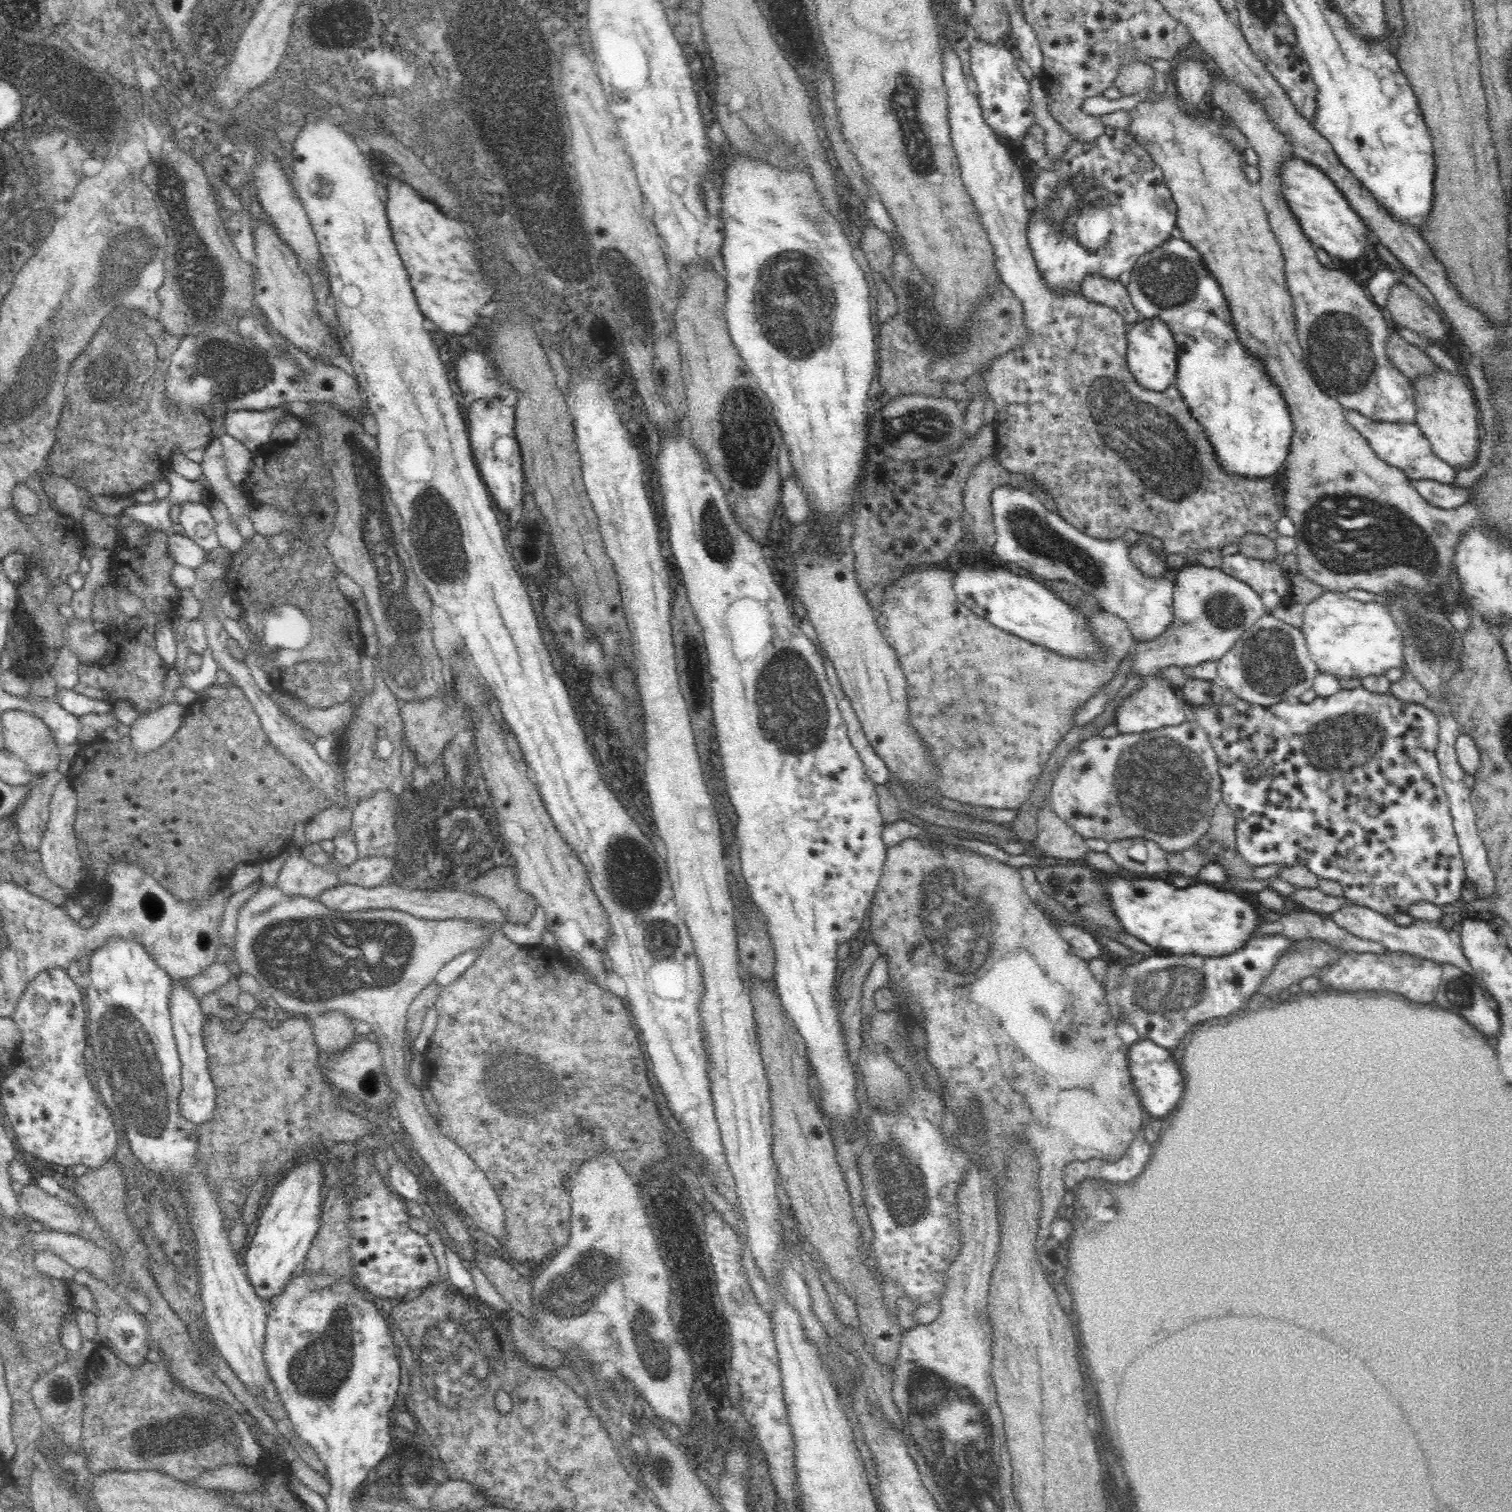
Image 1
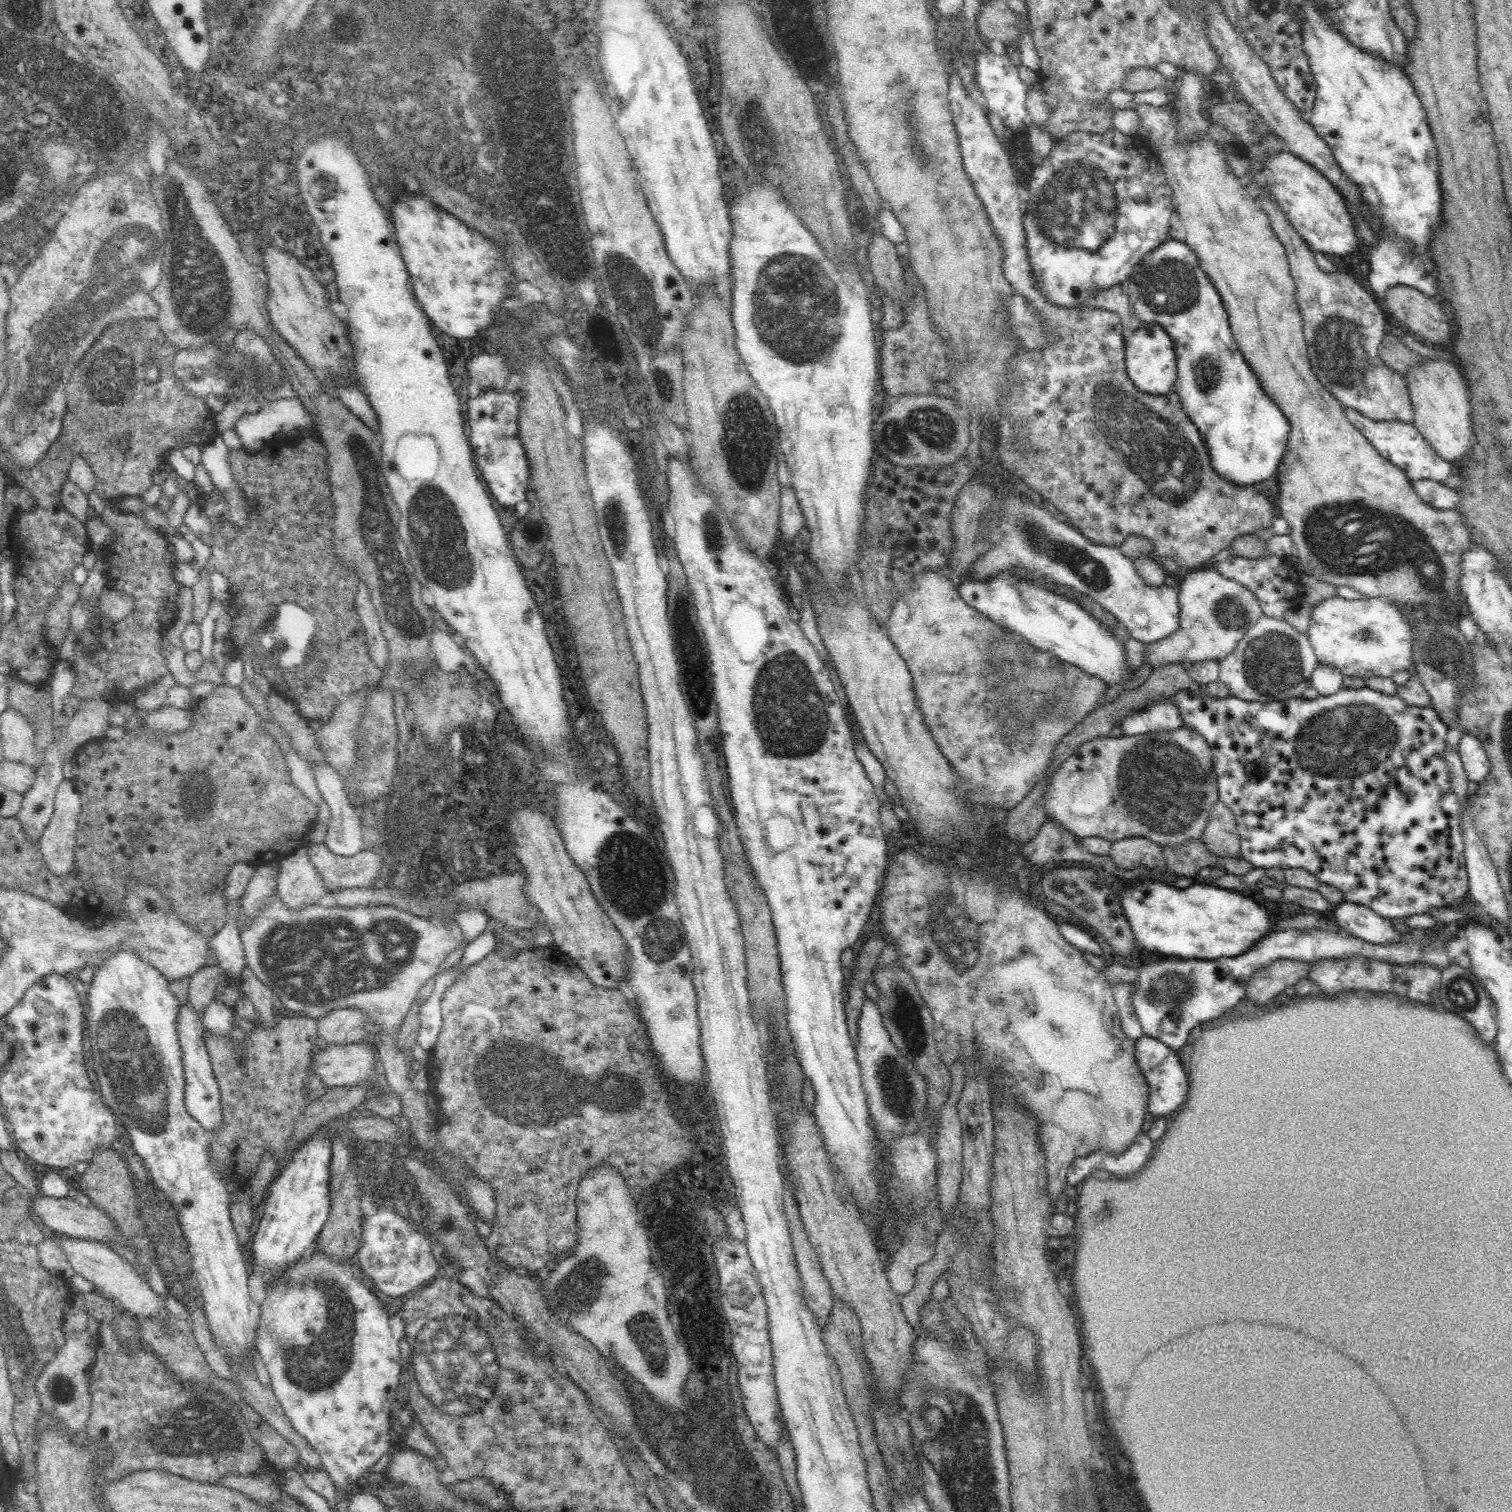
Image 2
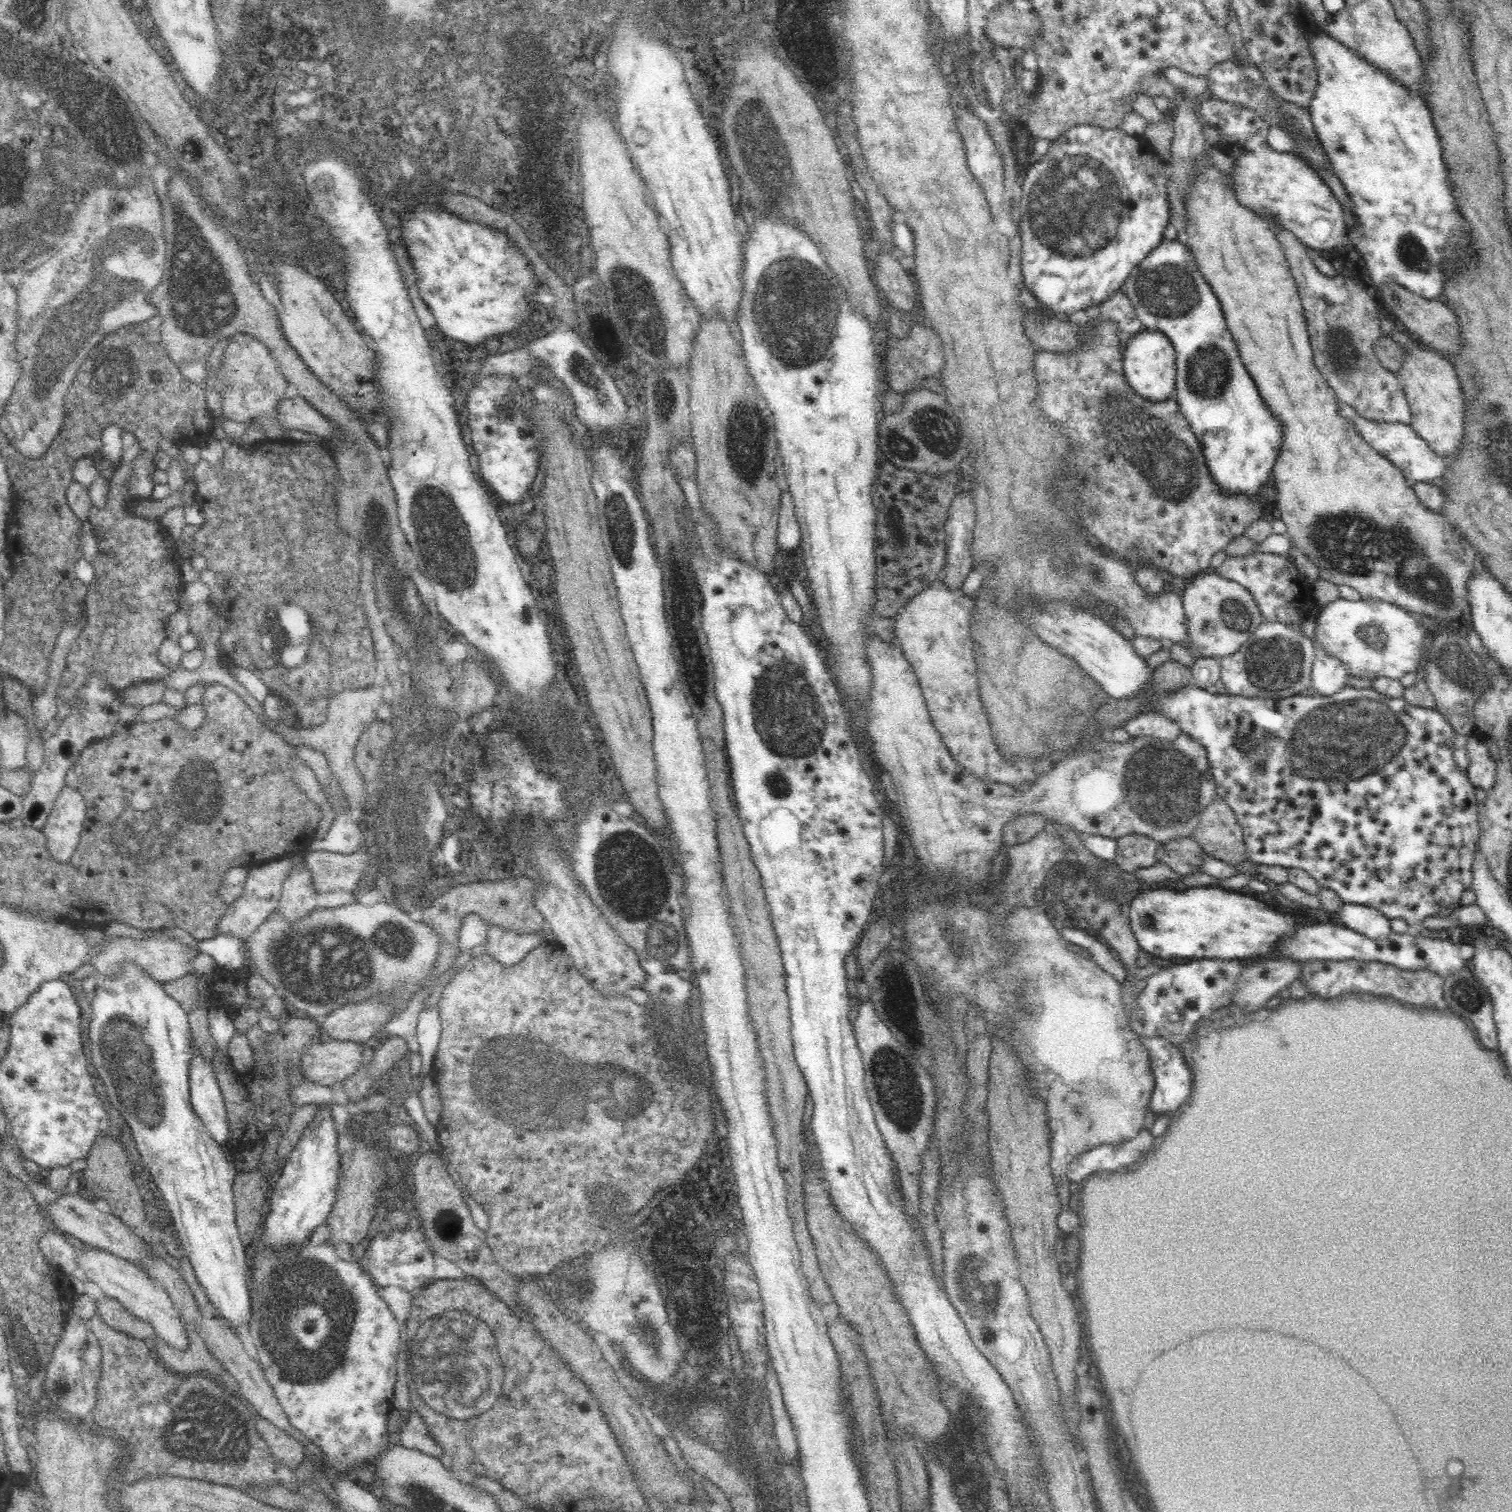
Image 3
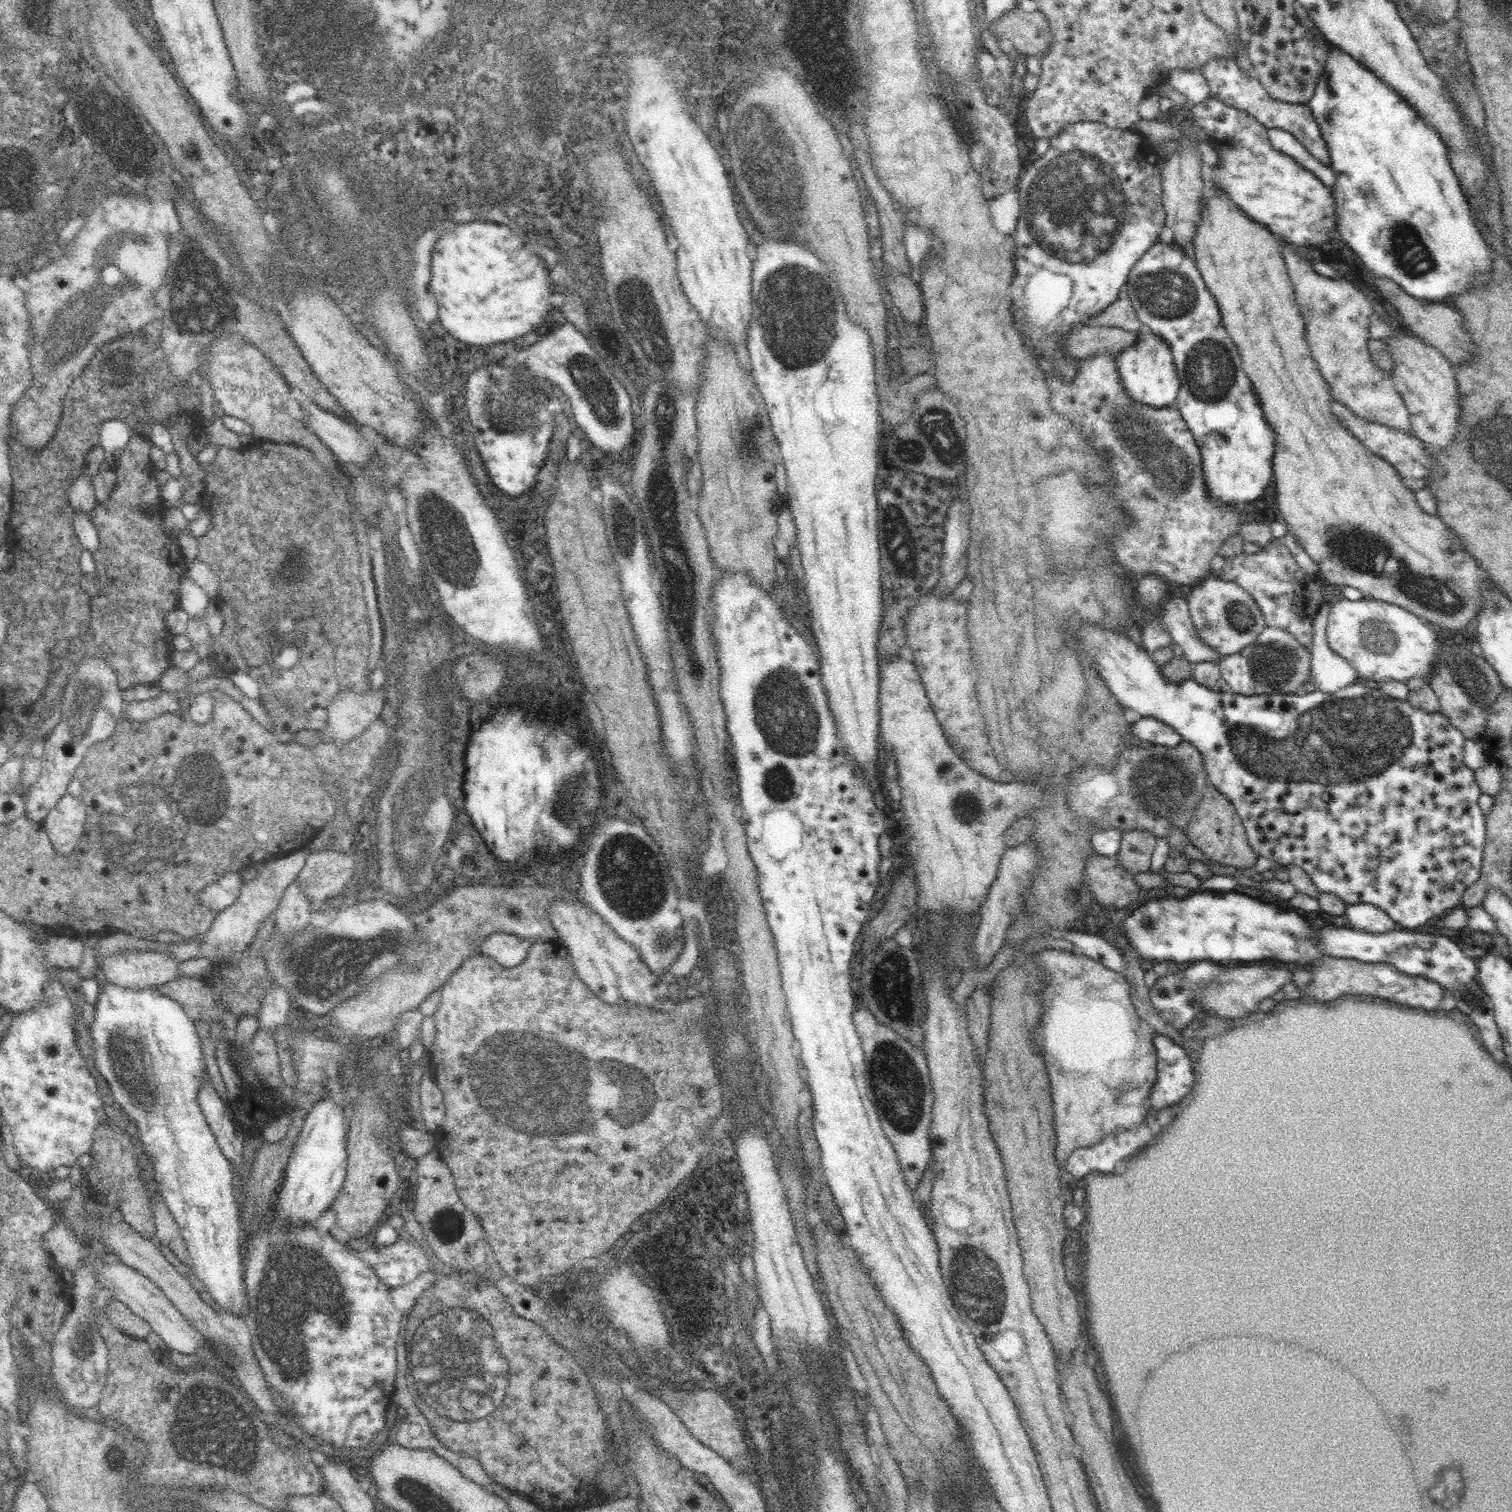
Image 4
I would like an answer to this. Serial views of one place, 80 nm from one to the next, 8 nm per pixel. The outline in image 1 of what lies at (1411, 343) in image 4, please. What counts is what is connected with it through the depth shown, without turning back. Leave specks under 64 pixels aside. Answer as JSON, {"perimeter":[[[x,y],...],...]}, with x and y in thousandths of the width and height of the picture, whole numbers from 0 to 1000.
{"perimeter":[[[952,243],[944,249],[937,249],[933,251],[937,265],[936,280],[946,292],[948,300],[964,311],[976,307],[976,295],[979,292],[978,272],[976,271],[974,257],[963,245],[958,246]]]}

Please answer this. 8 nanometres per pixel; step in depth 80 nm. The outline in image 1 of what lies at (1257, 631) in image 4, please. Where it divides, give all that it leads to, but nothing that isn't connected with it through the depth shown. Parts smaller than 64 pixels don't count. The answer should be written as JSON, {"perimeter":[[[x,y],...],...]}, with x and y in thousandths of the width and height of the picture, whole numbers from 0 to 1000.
{"perimeter":[[[791,372],[779,377],[776,402],[775,414],[769,421],[750,426],[749,445],[756,448],[775,440],[783,441],[806,437],[824,417],[839,406],[833,394],[825,386],[810,380],[808,375],[797,376]]]}

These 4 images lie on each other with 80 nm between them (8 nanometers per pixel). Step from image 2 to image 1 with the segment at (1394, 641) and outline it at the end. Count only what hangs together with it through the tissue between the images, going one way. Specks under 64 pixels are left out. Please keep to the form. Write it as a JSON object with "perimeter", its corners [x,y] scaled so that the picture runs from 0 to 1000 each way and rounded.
{"perimeter":[[[878,391],[872,394],[870,397],[868,397],[860,408],[861,415],[860,417],[862,420],[864,429],[869,435],[872,444],[882,446],[885,449],[901,449],[905,446],[916,446],[919,442],[929,442],[929,421],[915,399],[911,399],[911,398],[902,399],[898,397],[894,397],[890,393],[885,391]]]}

